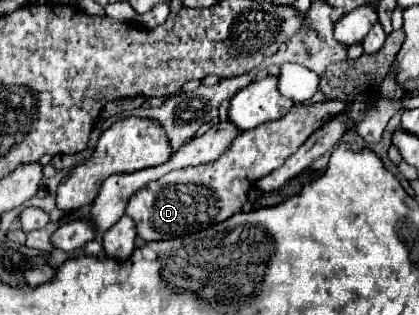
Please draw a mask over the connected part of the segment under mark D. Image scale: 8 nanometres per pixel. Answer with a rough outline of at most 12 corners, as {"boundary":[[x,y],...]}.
{"boundary":[[341,101],[295,103],[217,161],[131,195],[143,241],[185,237],[241,211]]}

